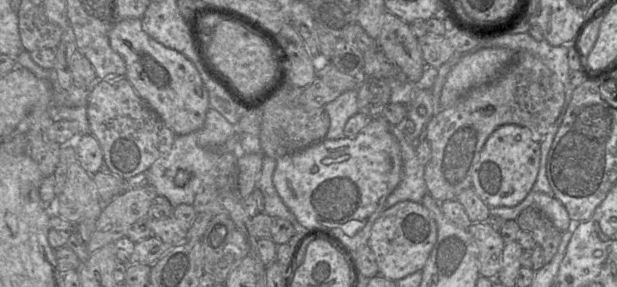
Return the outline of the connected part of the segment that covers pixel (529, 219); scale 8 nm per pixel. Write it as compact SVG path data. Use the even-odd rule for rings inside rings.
M529 206L516 219L521 231L529 233L535 249L531 253L532 269L537 271L548 264L556 255L561 243L562 233L550 219L537 207Z

